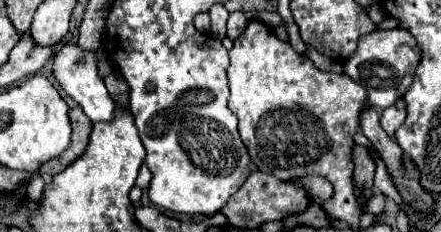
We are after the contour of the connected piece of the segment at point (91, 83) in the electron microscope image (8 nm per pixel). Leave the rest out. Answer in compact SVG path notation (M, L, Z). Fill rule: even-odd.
M64 45L56 51L54 57L54 75L58 83L66 89L66 93L84 109L84 113L96 123L96 121L112 121L114 117L114 101L110 99L104 81L98 77L96 61L104 57L104 49L98 51L84 51L78 45Z

